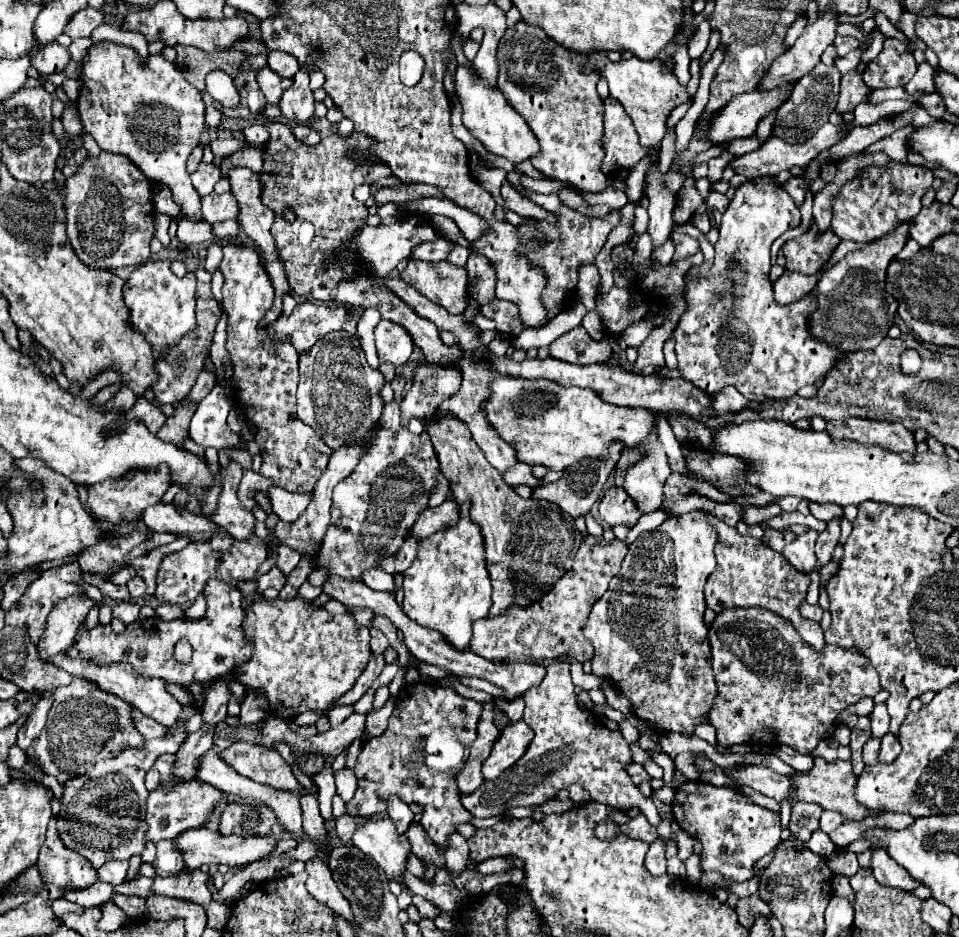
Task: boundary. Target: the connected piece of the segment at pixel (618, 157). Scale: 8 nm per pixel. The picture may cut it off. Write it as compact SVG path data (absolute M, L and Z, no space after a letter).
M613 97L605 99L605 159L603 159L603 173L609 175L617 169L633 169L641 157L645 157L645 151L639 145L637 131L633 129L633 123L629 121L629 115L625 109L621 109L621 103Z

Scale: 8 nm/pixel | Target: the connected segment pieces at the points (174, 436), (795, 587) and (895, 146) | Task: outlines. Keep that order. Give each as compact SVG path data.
M181 401L177 405L177 411L175 415L167 417L167 423L165 427L161 427L161 431L157 433L159 439L163 441L171 441L175 445L183 445L183 437L187 435L187 429L189 429L189 421L195 413L195 403L189 403L189 401Z
M711 517L709 521L719 533L719 543L717 543L717 549L715 549L717 567L709 575L707 585L705 585L707 607L711 607L715 613L725 611L725 609L733 609L733 607L763 607L763 609L769 609L769 611L789 619L795 625L795 629L799 631L799 635L803 637L803 641L807 645L811 645L815 651L823 653L823 649L827 647L827 641L825 641L821 625L815 623L815 621L803 619L799 615L799 609L797 609L799 603L805 601L805 595L807 595L807 589L809 589L809 583L811 583L809 575L793 569L793 565L789 565L789 561L785 561L783 553L773 551L761 539L745 537L735 527L725 525L717 517Z
M904 127L873 143L863 152L865 154L883 151L889 155L891 160L908 163L907 161L907 137L911 133L912 127Z

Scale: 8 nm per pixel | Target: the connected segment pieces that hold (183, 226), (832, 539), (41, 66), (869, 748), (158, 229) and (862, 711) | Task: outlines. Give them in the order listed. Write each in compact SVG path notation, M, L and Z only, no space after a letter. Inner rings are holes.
M182 219L178 222L176 236L186 246L210 242L215 238L211 224L207 221L193 222L188 219Z
M835 517L835 519L827 521L827 529L823 533L819 533L819 539L817 539L815 553L817 553L817 559L821 565L831 561L831 555L839 541L839 535L841 535L841 517Z
M53 42L47 45L45 49L41 49L41 53L37 53L33 57L33 67L41 75L51 75L51 73L63 71L69 65L69 61L71 61L69 49L57 42Z
M869 739L863 747L863 763L875 765L877 757L879 757L879 739Z
M155 213L155 237L163 243L163 247L169 247L169 235L167 235L167 229L169 229L169 223L171 219L167 215L161 215L161 213Z
M864 697L859 700L853 707L847 709L847 713L854 713L857 716L868 716L874 707L874 701L872 697Z

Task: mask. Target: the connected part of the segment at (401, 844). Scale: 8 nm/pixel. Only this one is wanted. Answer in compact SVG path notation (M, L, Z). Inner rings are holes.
M367 819L367 823L353 833L351 841L365 855L373 857L379 863L389 881L397 881L401 889L407 891L403 873L407 871L407 859L411 855L409 839L397 833L391 819L381 819L381 821Z

